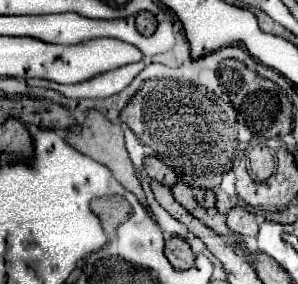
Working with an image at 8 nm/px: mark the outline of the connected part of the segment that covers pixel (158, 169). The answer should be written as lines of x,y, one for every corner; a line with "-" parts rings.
147,156
147,158
145,158
145,172
147,172
153,180
157,180
157,182
161,182
161,184
165,184
165,186
173,186
175,180
177,180
175,172
173,172
163,160
159,160
157,156

